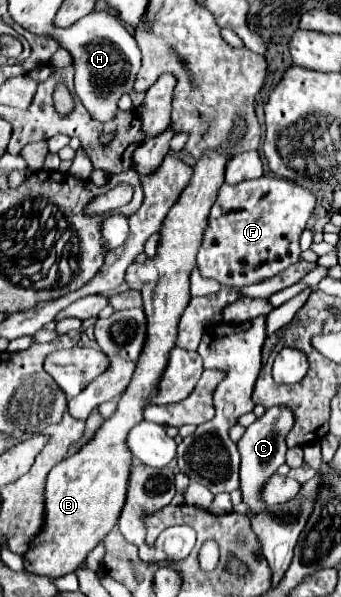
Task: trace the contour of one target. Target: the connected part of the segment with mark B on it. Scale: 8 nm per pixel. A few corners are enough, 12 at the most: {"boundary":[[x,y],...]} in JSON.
{"boundary":[[209,149],[131,263],[147,349],[115,415],[49,471],[27,573],[59,579],[117,525],[125,437],[175,345],[189,273],[229,157]]}

